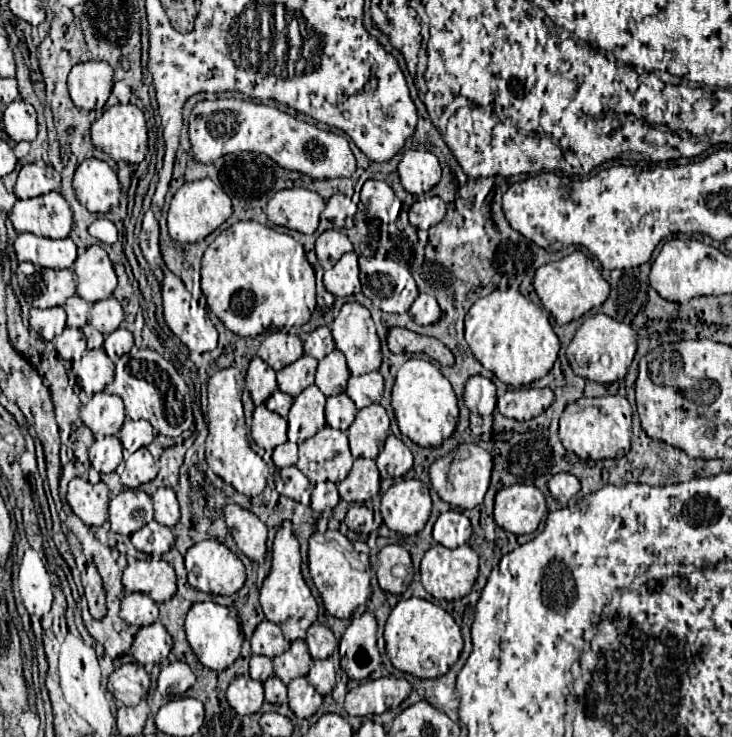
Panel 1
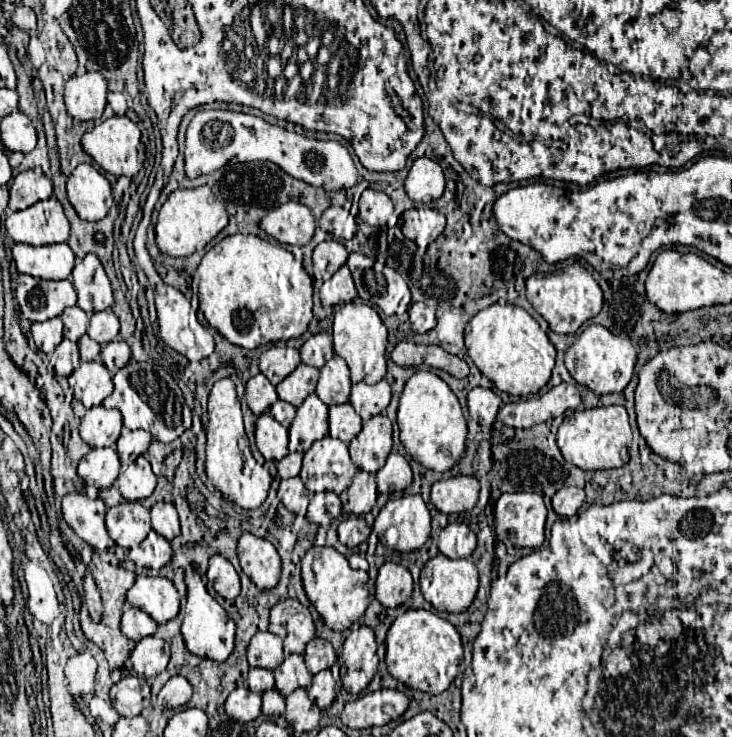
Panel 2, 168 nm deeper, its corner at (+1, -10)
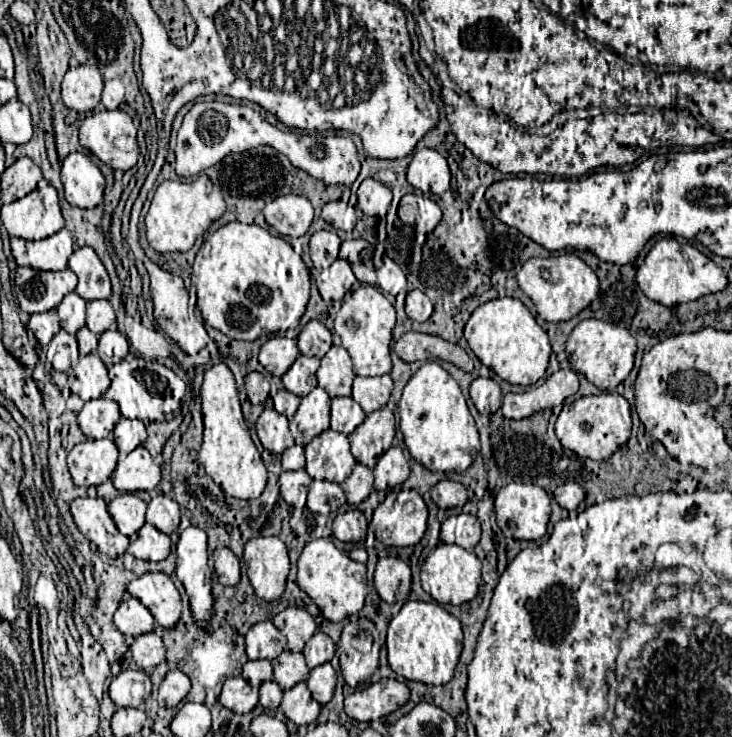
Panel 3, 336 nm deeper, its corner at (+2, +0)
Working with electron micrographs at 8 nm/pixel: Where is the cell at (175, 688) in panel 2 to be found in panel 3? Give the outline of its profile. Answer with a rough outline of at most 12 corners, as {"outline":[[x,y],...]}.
{"outline":[[170,670],[160,684],[158,704],[172,708],[190,690],[182,670]]}

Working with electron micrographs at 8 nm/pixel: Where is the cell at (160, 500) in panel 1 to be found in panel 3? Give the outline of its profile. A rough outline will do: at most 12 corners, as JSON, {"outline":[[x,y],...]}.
{"outline":[[158,494],[150,500],[146,522],[164,534],[180,524],[178,502]]}

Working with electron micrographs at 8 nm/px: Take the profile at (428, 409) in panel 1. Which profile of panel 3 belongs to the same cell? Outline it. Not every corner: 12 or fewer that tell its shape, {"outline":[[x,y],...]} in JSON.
{"outline":[[436,362],[398,404],[410,456],[464,472],[480,450],[458,382]]}

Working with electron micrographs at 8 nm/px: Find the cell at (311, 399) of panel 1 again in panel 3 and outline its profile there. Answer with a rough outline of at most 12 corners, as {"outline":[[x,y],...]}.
{"outline":[[324,388],[302,396],[292,418],[296,444],[330,428],[330,396]]}

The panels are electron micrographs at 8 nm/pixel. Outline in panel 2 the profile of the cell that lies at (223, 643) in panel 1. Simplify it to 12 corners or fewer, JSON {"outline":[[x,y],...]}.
{"outline":[[195,564],[187,570],[185,646],[223,662],[235,622],[207,592]]}

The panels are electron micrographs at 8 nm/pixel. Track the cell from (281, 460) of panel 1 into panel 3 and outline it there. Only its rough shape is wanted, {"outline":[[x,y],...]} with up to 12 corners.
{"outline":[[304,446],[282,454],[282,470],[302,470]]}

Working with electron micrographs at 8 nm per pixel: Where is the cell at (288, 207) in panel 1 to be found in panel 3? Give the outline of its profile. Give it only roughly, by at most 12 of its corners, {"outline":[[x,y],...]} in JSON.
{"outline":[[286,194],[264,206],[266,222],[300,238],[312,224],[312,204]]}

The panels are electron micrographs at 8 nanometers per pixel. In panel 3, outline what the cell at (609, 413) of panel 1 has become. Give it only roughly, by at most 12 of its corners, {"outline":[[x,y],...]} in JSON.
{"outline":[[620,394],[564,404],[556,436],[582,458],[606,460],[630,438]]}

